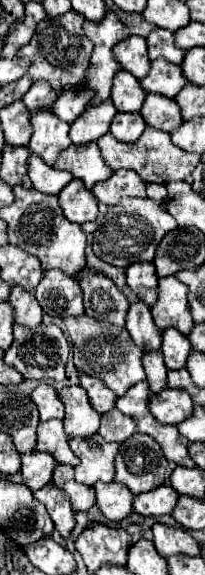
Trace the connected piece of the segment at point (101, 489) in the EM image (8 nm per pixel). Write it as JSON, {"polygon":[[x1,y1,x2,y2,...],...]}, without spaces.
{"polygon":[[100,482,94,484,94,488,96,488,96,506,108,520,118,522,132,512,134,494,128,488,124,488,124,484]]}

